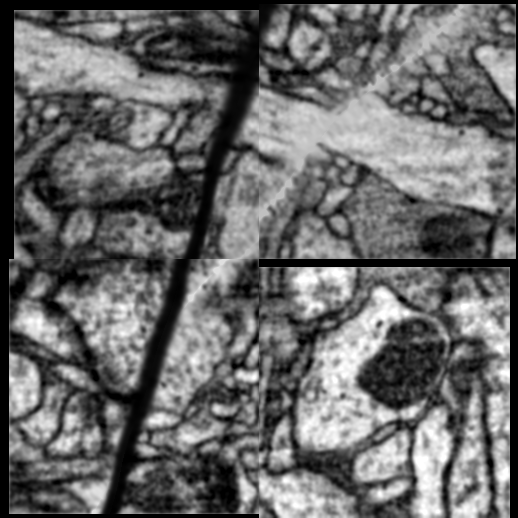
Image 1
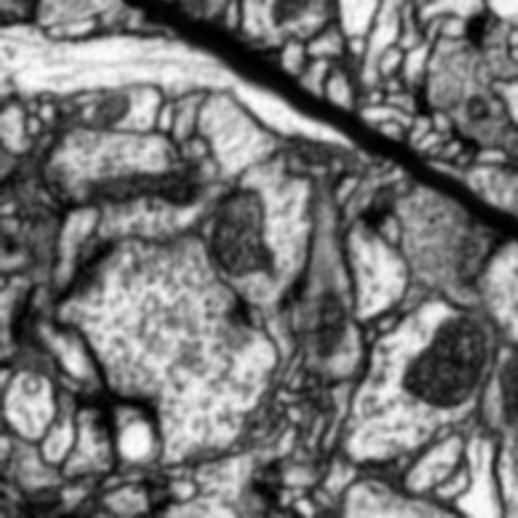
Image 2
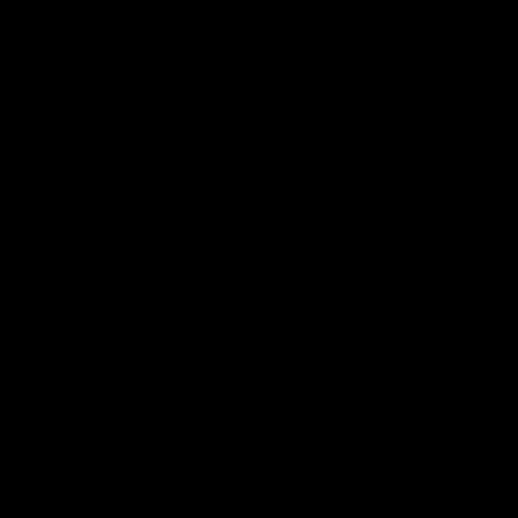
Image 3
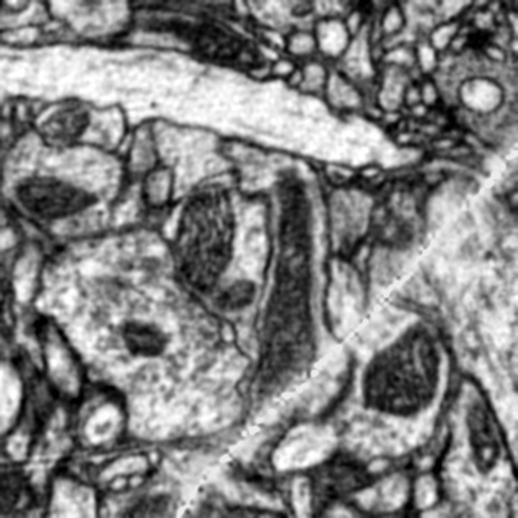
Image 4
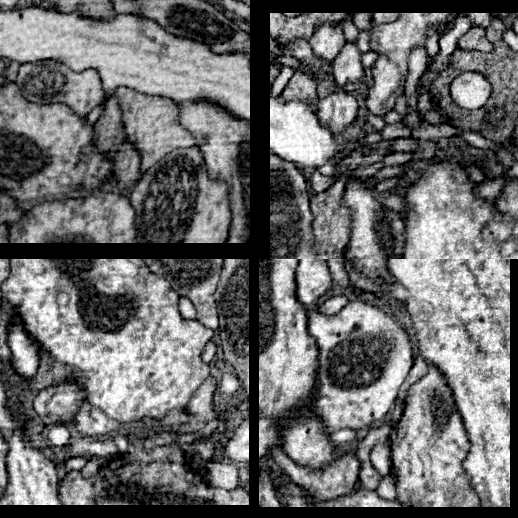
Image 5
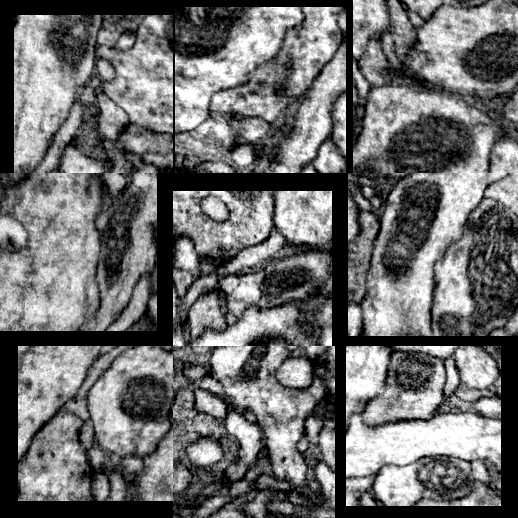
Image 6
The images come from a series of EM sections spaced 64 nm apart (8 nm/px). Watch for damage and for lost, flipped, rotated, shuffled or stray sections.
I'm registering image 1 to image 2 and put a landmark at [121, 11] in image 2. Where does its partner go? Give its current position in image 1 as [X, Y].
[135, 29]

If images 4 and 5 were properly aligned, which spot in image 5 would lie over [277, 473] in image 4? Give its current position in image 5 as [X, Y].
[236, 461]

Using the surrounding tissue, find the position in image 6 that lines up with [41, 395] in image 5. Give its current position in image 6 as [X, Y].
[262, 119]

